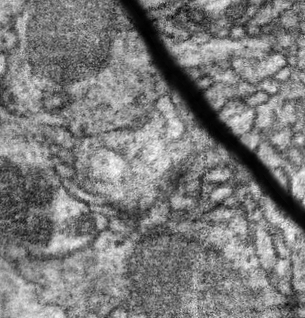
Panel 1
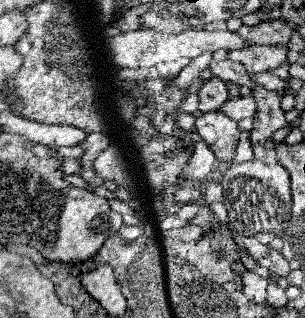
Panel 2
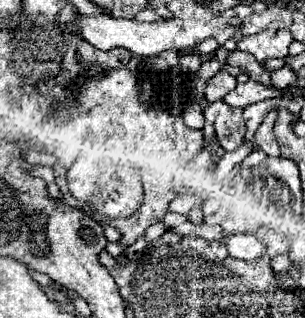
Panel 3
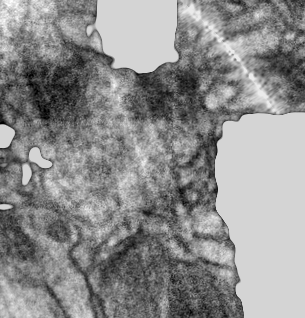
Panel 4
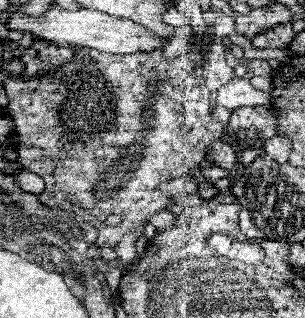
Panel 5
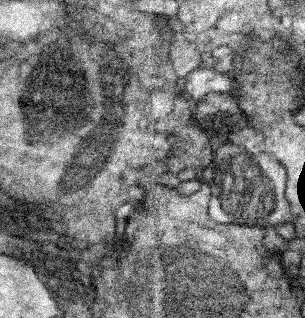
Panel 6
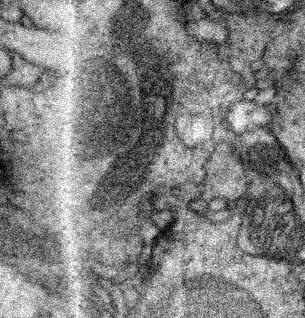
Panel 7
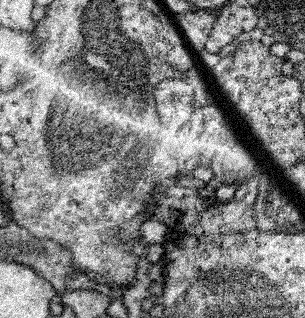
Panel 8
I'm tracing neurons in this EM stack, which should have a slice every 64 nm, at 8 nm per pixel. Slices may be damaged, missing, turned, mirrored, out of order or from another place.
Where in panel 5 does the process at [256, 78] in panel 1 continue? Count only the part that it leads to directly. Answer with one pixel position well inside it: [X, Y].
[275, 38]

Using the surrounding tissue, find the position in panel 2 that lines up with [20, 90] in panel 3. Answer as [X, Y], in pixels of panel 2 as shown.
[61, 80]

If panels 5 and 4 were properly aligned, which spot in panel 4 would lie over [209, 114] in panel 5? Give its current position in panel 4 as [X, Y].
[196, 119]

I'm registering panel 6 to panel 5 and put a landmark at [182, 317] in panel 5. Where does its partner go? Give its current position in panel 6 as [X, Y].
[155, 305]

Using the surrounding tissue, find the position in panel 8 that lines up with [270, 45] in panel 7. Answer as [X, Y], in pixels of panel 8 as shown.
[210, 42]

